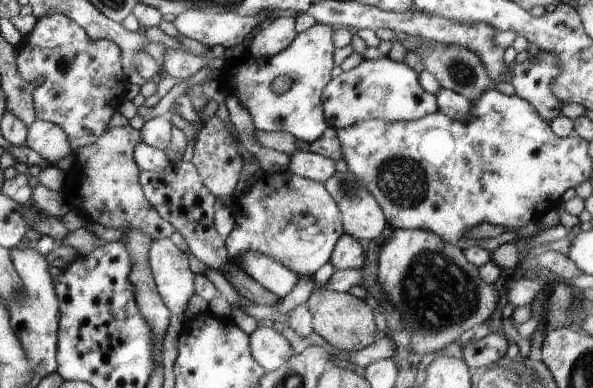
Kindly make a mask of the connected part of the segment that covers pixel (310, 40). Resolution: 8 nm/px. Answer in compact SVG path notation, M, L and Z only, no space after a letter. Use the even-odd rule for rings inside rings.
M315 22L314 26L297 33L297 38L293 41L293 44L273 57L258 58L247 54L244 58L240 57L233 61L224 60L218 64L219 71L222 74L216 81L220 84L226 96L230 94L236 95L238 100L248 108L256 131L285 132L295 136L299 141L307 142L307 144L313 143L328 128L324 115L323 95L325 86L331 81L330 70L336 68L334 66L332 32L335 32L335 30L330 25ZM280 75L286 75L292 80L292 86L283 94L278 94L278 92L272 90L272 82Z

